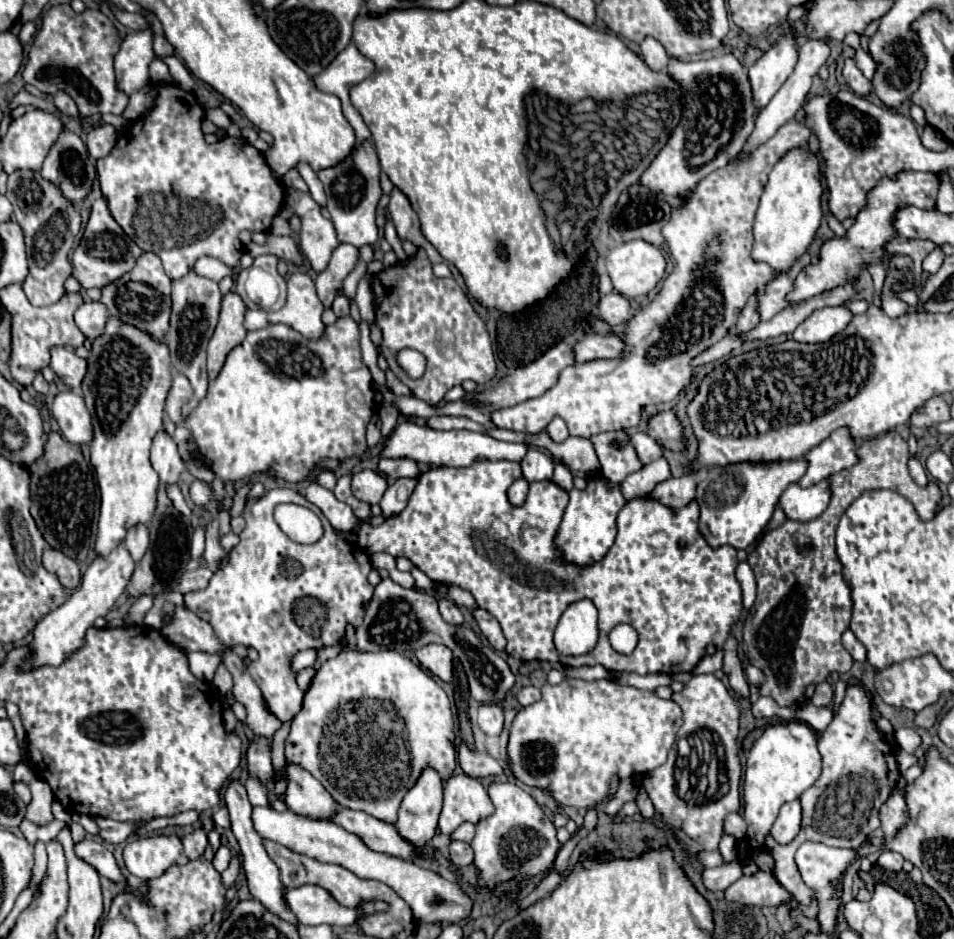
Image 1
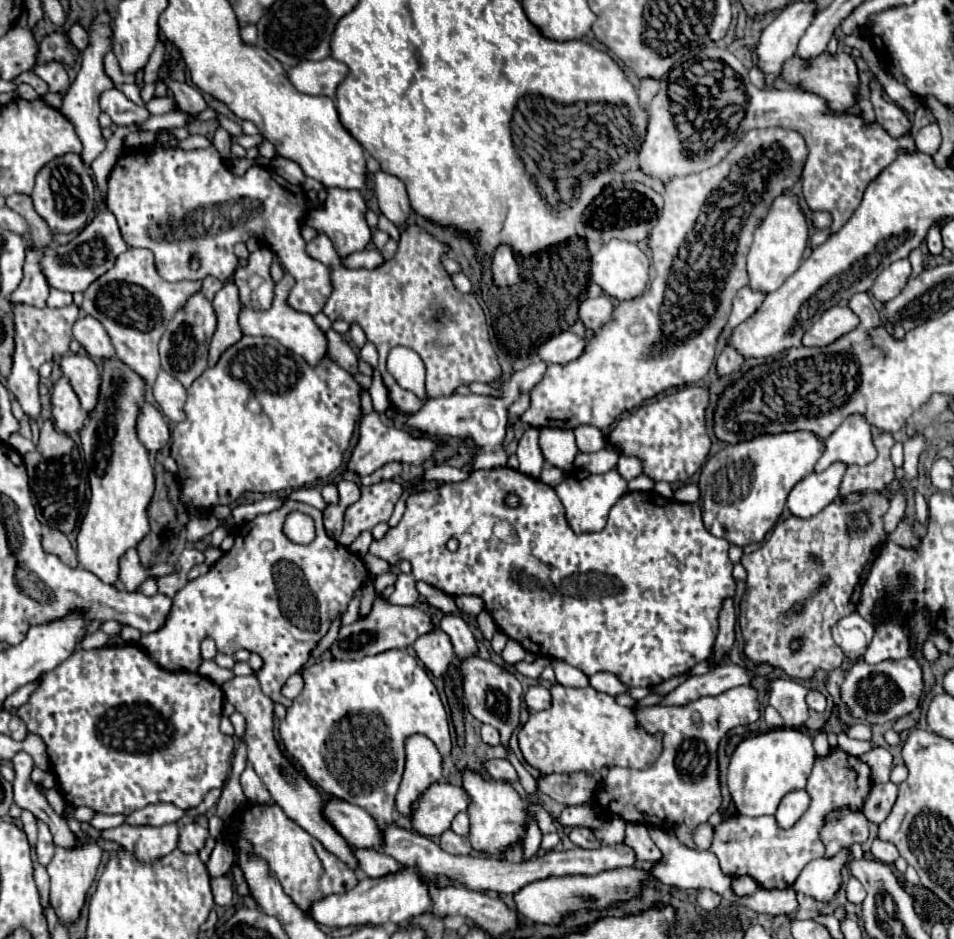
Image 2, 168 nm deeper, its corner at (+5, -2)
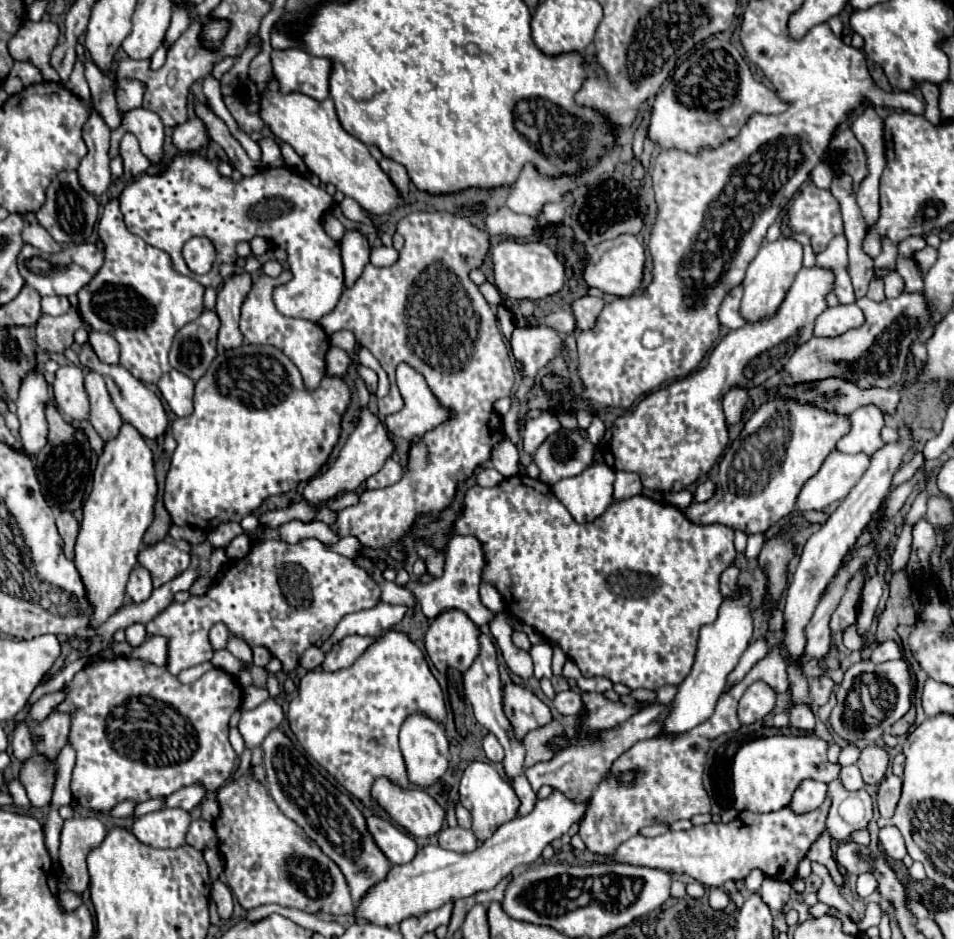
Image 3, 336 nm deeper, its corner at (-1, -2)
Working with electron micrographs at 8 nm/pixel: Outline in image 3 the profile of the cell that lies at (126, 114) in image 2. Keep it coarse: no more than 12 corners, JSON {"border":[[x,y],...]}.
{"border":[[145,108],[127,112],[119,142],[125,132],[137,136],[141,152],[157,166],[163,160],[165,132],[161,118]]}

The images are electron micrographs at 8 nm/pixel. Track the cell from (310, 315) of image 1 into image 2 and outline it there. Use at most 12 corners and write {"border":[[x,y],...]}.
{"border":[[293,276],[275,286],[271,310],[243,308],[249,336],[271,336],[315,366],[327,336],[311,314],[289,306]]}

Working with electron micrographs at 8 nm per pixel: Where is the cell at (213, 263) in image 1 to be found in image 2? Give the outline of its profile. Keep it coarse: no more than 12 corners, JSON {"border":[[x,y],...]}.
{"border":[[129,248],[83,292],[117,358],[151,386],[167,322],[201,288]]}

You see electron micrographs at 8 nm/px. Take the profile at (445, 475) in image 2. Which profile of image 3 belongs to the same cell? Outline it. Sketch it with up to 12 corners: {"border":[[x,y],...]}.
{"border":[[485,468],[477,476],[479,486],[497,486],[503,474],[495,468]]}

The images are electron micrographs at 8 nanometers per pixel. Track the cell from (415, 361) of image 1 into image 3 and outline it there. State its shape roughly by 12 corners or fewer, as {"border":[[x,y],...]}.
{"border":[[401,364],[403,408],[385,428],[405,440],[451,418],[419,372]]}

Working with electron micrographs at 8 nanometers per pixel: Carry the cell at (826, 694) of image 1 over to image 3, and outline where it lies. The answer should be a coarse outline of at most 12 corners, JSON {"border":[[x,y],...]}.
{"border":[[829,676],[813,678],[811,700],[827,704],[835,682]]}

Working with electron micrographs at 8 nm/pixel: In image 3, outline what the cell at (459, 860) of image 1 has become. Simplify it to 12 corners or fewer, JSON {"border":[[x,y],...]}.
{"border":[[445,826],[439,846],[453,852],[471,852],[477,840],[471,830]]}

